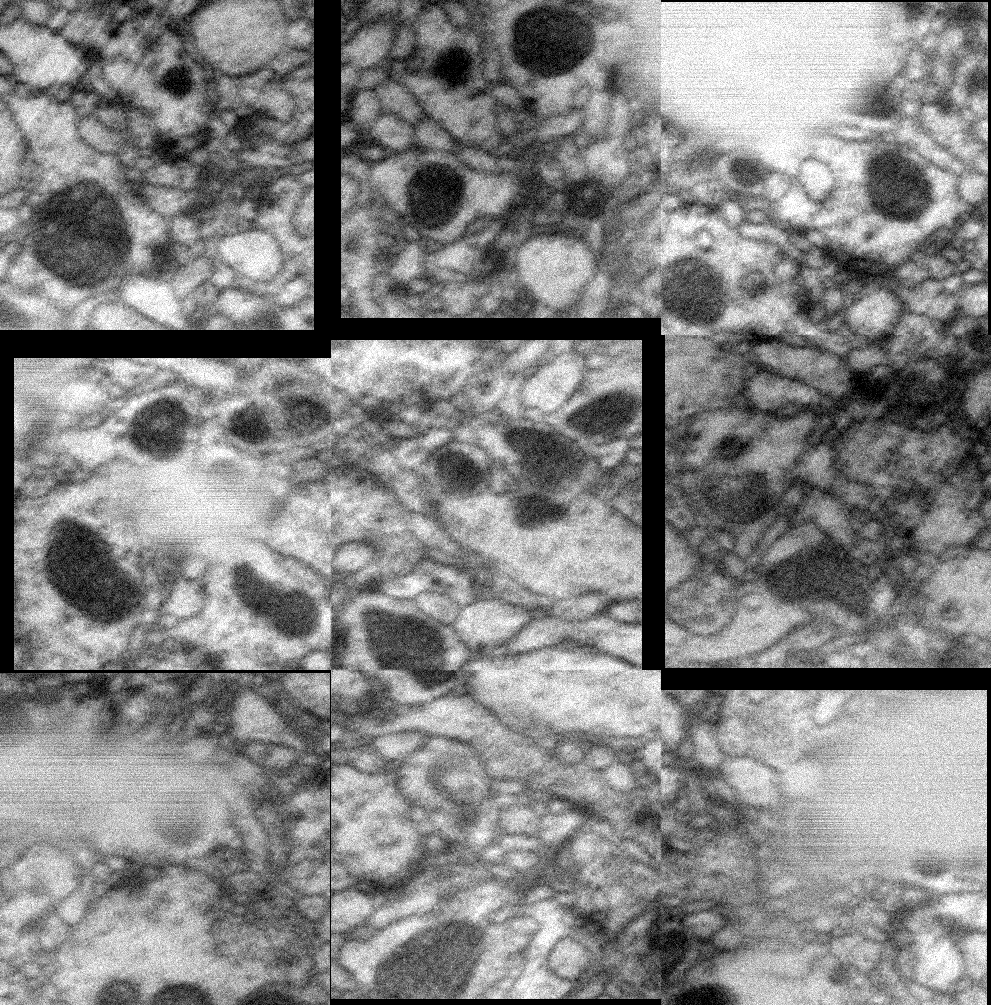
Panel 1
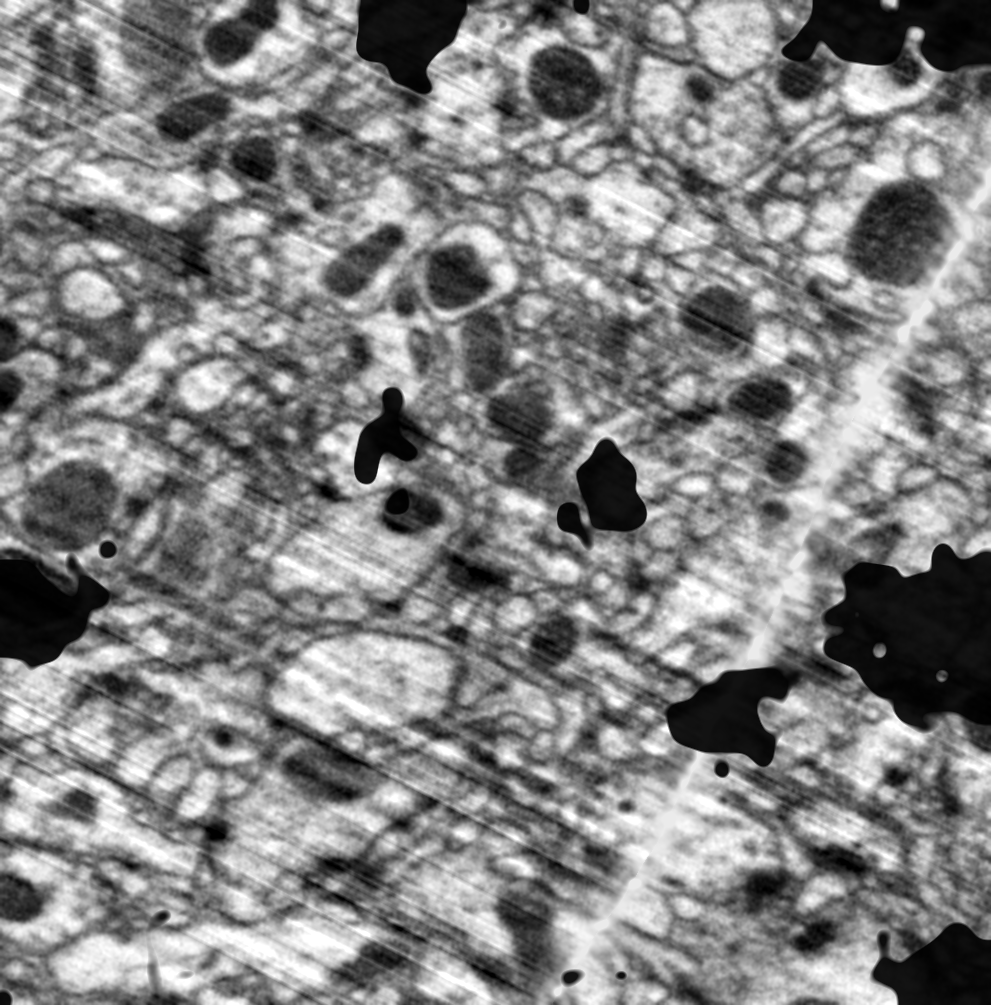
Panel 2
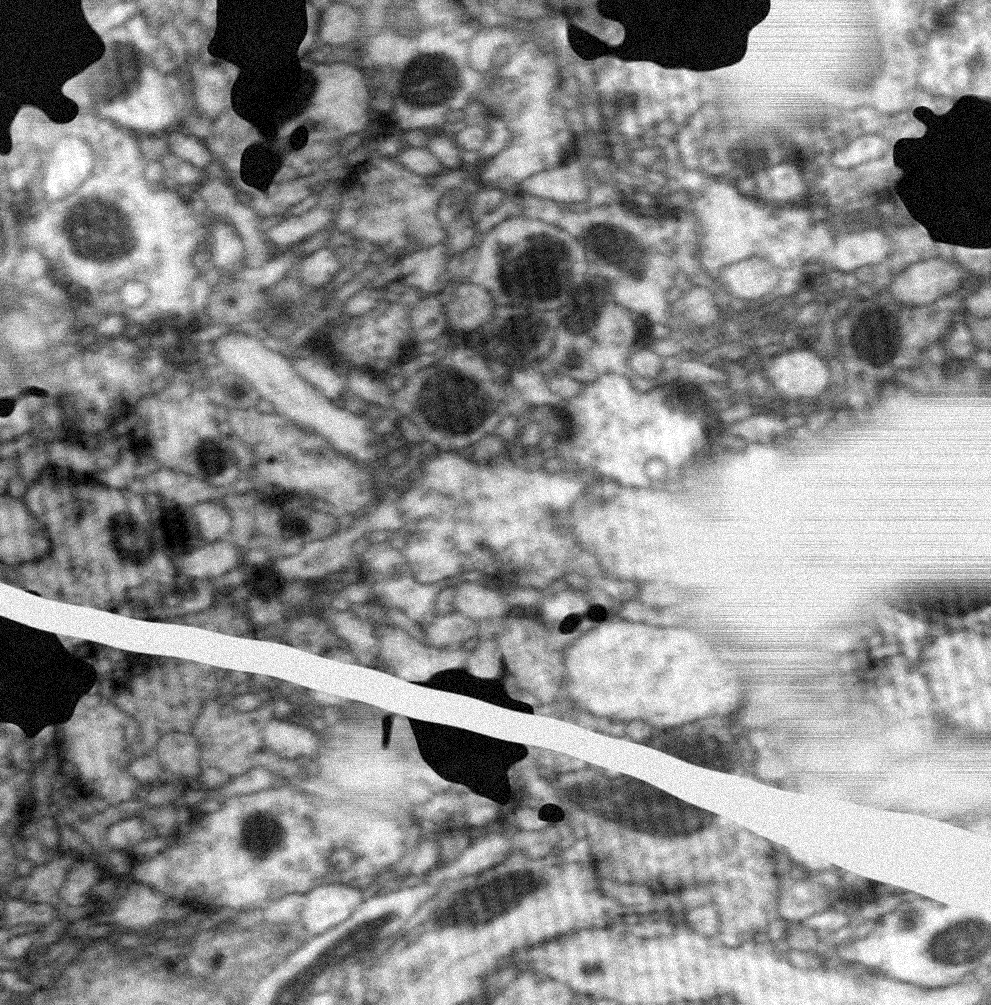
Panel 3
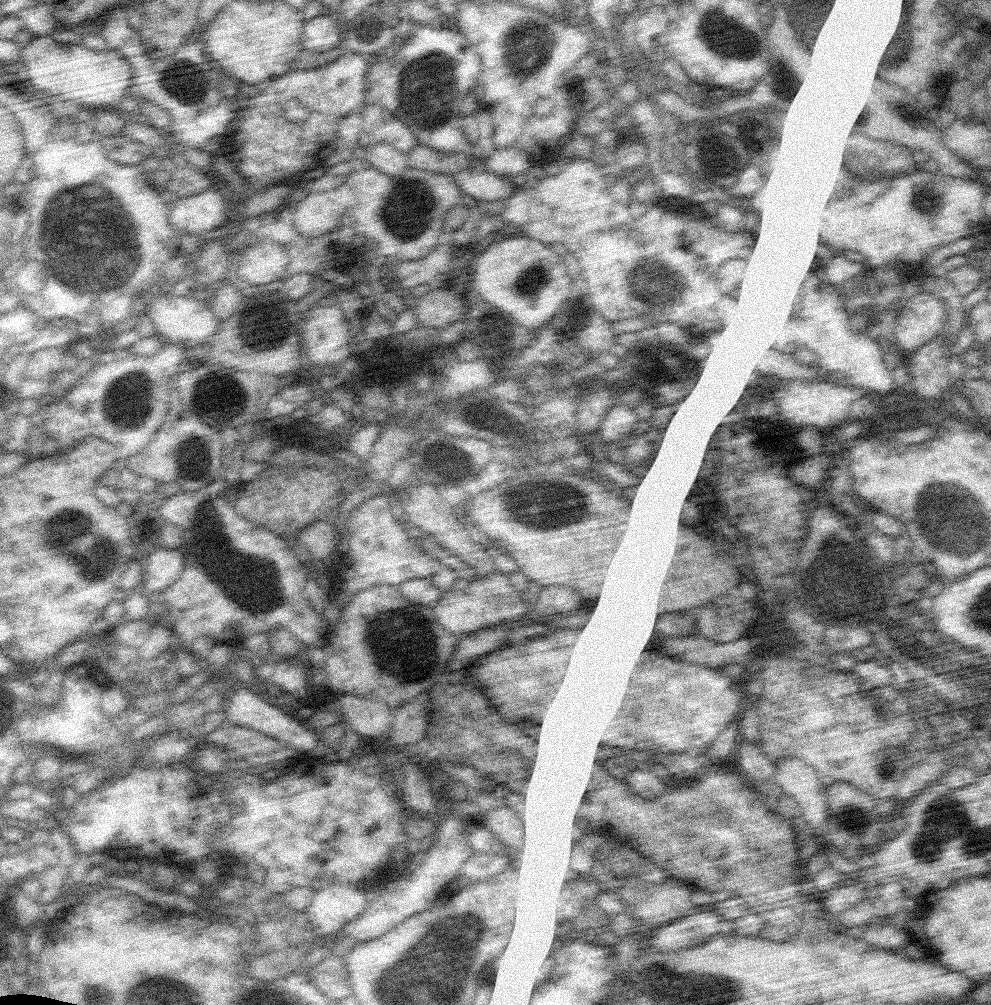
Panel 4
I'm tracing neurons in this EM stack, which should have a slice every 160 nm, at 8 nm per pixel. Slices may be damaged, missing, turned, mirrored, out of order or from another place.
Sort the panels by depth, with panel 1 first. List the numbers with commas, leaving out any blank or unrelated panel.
1, 4, 2, 3

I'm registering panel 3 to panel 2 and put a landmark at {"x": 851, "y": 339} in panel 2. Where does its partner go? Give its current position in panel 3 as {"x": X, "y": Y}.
{"x": 150, "y": 329}

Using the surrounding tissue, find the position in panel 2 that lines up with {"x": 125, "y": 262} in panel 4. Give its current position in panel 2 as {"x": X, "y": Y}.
{"x": 861, "y": 255}

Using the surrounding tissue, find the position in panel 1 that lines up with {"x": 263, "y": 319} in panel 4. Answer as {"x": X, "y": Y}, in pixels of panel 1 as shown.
{"x": 263, "y": 320}

